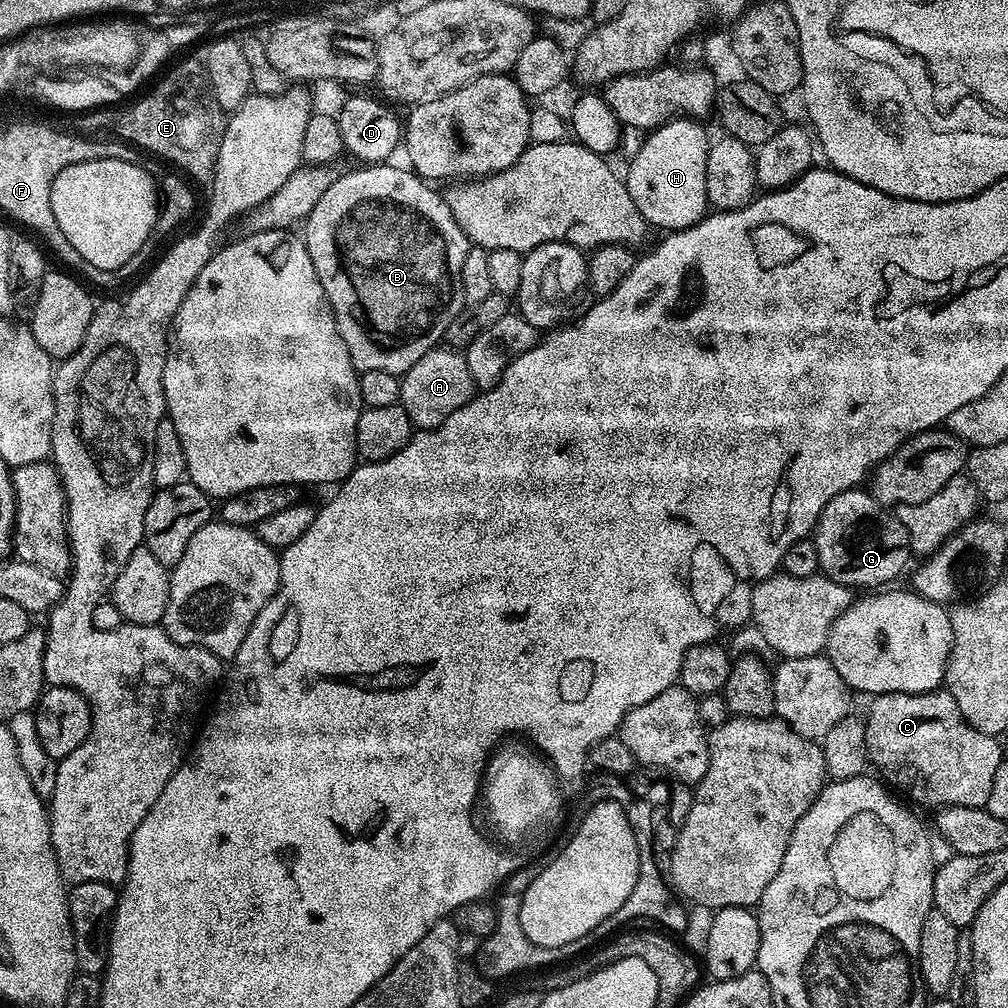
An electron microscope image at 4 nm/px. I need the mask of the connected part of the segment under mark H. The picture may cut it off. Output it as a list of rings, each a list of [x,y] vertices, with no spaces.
[[[696,118],[665,120],[645,135],[641,149],[627,161],[626,183],[634,206],[653,229],[688,228],[703,220],[710,205],[706,194],[706,158],[710,136]]]

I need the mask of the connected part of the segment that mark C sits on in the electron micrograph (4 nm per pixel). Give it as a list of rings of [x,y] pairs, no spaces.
[[[947,690],[918,694],[891,692],[871,697],[870,703],[872,705],[868,708],[868,716],[863,717],[868,759],[871,767],[876,767],[881,772],[879,775],[893,789],[897,788],[897,793],[905,792],[914,803],[925,804],[931,810],[954,806],[984,807],[986,797],[990,794],[994,770],[1002,759],[999,744],[1001,741],[967,724],[964,715],[958,710],[958,702],[954,702]]]

